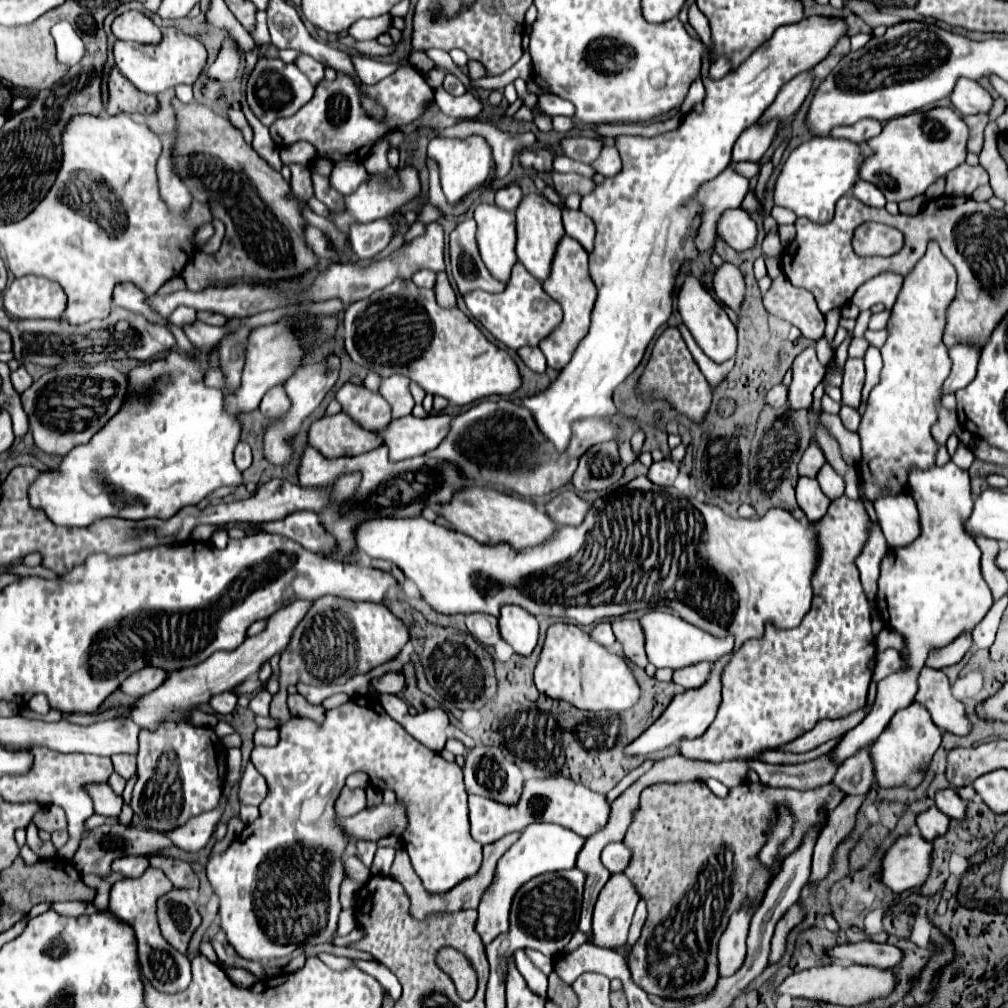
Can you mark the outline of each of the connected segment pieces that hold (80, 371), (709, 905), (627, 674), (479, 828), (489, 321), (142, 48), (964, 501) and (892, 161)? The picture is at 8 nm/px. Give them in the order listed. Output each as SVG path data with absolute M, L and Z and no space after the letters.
M107 362L95 366L61 364L43 374L23 394L23 408L29 416L29 428L35 444L47 454L65 456L73 446L85 444L105 422L117 414L127 392L127 374L109 366Z
M703 782L653 784L645 788L639 796L639 808L633 814L633 824L629 826L629 832L623 840L623 844L633 852L625 876L647 902L647 920L643 924L639 940L629 952L629 970L635 984L639 984L647 994L665 998L685 998L709 992L717 982L717 940L725 930L729 916L735 908L741 906L741 900L745 900L745 896L759 898L767 890L771 878L779 872L781 864L777 864L769 874L769 870L757 862L757 852L765 842L767 824L775 816L775 804L787 804L787 808L797 818L793 836L783 844L779 854L783 860L801 844L803 832L809 826L817 824L817 808L821 808L825 802L827 812L831 812L841 800L843 792L837 792L837 788L831 784L801 792L793 788L771 788L761 782L745 782L739 788L731 788L727 798L715 796Z
M551 624L539 662L535 668L535 686L555 700L567 700L577 708L599 712L623 712L639 700L639 686L621 656L609 654L599 642L575 624Z
M535 778L525 780L525 788L521 792L521 800L513 806L497 804L495 800L485 800L483 796L469 796L469 820L471 820L471 836L479 844L491 844L511 832L523 832L533 822L551 822L573 830L579 836L591 836L599 828L605 826L609 816L609 804L603 794L597 794L575 782L571 778Z
M521 262L513 266L513 274L509 284L501 294L487 294L481 290L475 290L467 296L467 308L471 316L481 322L499 342L503 342L507 348L519 350L523 346L537 346L557 324L561 324L561 306L557 300L549 298L545 290L541 288L541 282L533 278Z
M165 28L161 44L133 44L117 40L113 44L113 56L121 74L147 94L159 94L177 84L193 84L201 76L207 62L205 46L195 36L183 34L177 28Z
M953 462L929 470L911 470L909 494L921 512L921 536L905 548L887 550L877 582L877 608L885 624L905 640L907 656L901 656L905 666L883 680L883 690L877 690L871 712L829 752L837 766L879 738L893 714L915 698L917 676L929 652L949 646L963 632L971 632L993 606L993 594L981 574L981 550L965 532L965 520L973 510L969 474Z
M937 106L925 112L911 112L909 116L899 116L897 120L889 120L889 124L883 126L881 134L873 136L873 140L867 140L865 144L873 150L873 154L861 162L861 178L875 184L883 192L887 202L901 202L925 194L927 186L931 186L939 176L949 174L953 168L965 162L967 124L953 108Z

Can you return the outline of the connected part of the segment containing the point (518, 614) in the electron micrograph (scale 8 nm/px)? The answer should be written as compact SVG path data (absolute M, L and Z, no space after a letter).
M503 606L501 616L499 616L499 634L501 638L519 654L519 656L529 656L533 648L537 646L537 636L539 636L539 626L537 618L525 608L517 606Z

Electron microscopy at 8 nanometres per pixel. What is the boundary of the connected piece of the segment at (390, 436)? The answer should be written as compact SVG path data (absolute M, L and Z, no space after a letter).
M413 414L403 418L393 418L385 432L373 430L381 436L383 446L389 448L389 460L405 460L421 456L447 436L451 416L447 414L429 414L427 418L415 418Z

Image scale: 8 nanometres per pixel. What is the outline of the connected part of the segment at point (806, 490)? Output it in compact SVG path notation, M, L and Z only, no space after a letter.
M799 478L797 482L797 504L805 512L809 520L819 520L825 516L825 510L829 508L829 498L819 488L819 482L815 478Z

